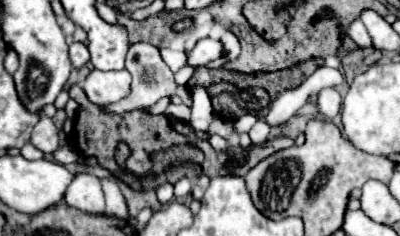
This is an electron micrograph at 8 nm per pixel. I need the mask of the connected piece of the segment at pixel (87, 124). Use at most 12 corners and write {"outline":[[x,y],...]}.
{"outline":[[78,86],[78,146],[122,182],[128,172],[114,160],[120,126],[140,126],[140,112],[112,116]]}

